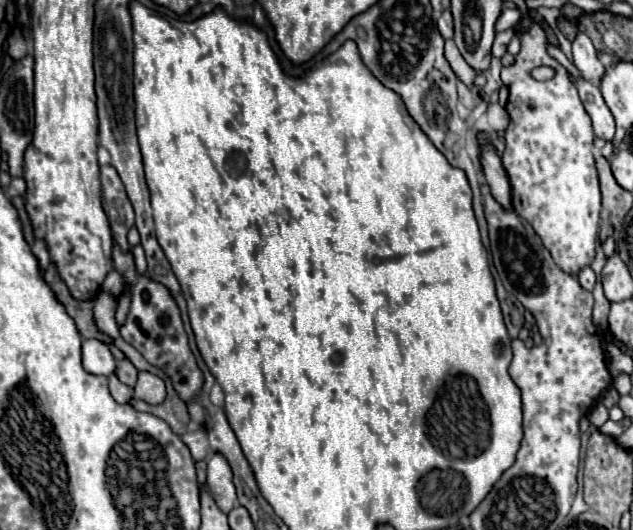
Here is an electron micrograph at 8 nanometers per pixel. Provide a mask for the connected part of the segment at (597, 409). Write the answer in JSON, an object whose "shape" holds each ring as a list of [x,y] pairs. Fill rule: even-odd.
{"shape":[[[596,403],[597,405],[593,406],[591,409],[588,418],[590,422],[600,428],[606,421],[609,420],[609,410],[601,403]]]}

